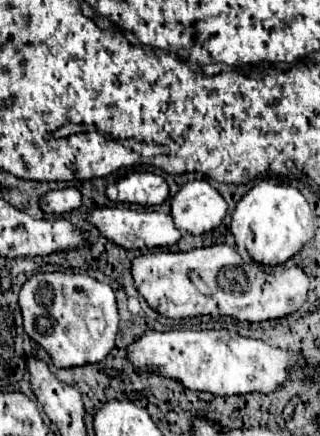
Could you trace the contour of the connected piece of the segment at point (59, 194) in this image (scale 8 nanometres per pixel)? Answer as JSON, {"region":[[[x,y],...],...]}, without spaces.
{"region":[[[75,187],[49,191],[41,197],[39,205],[45,213],[69,213],[81,205],[81,193]]]}

